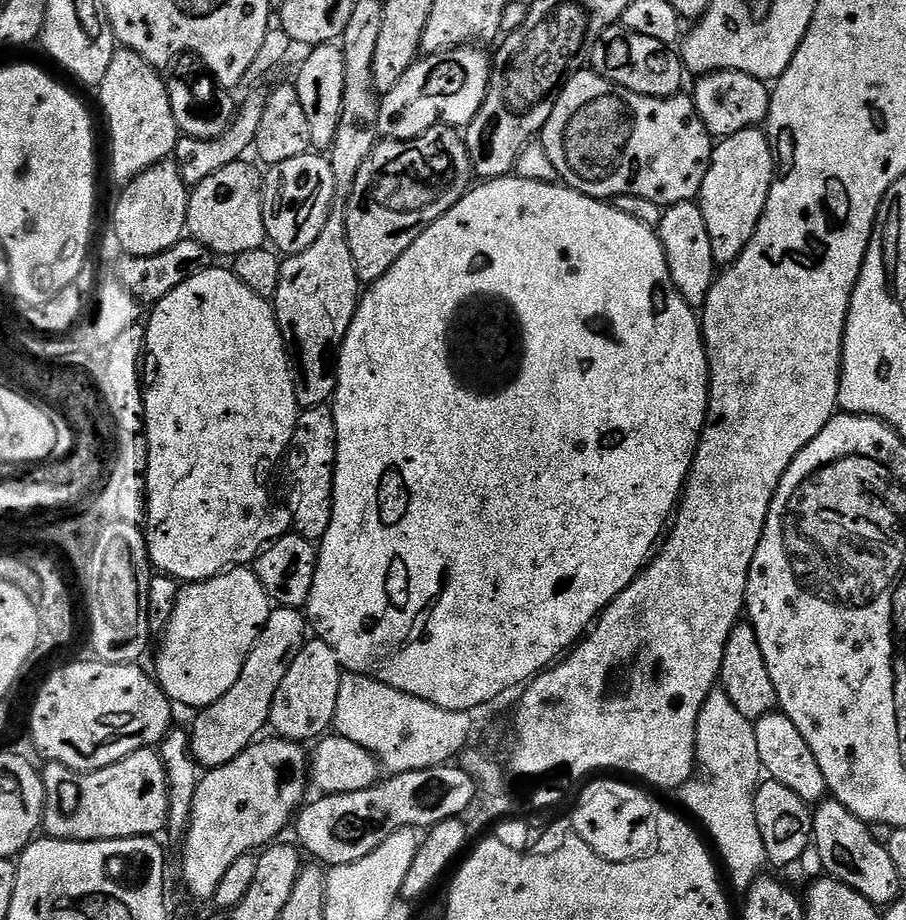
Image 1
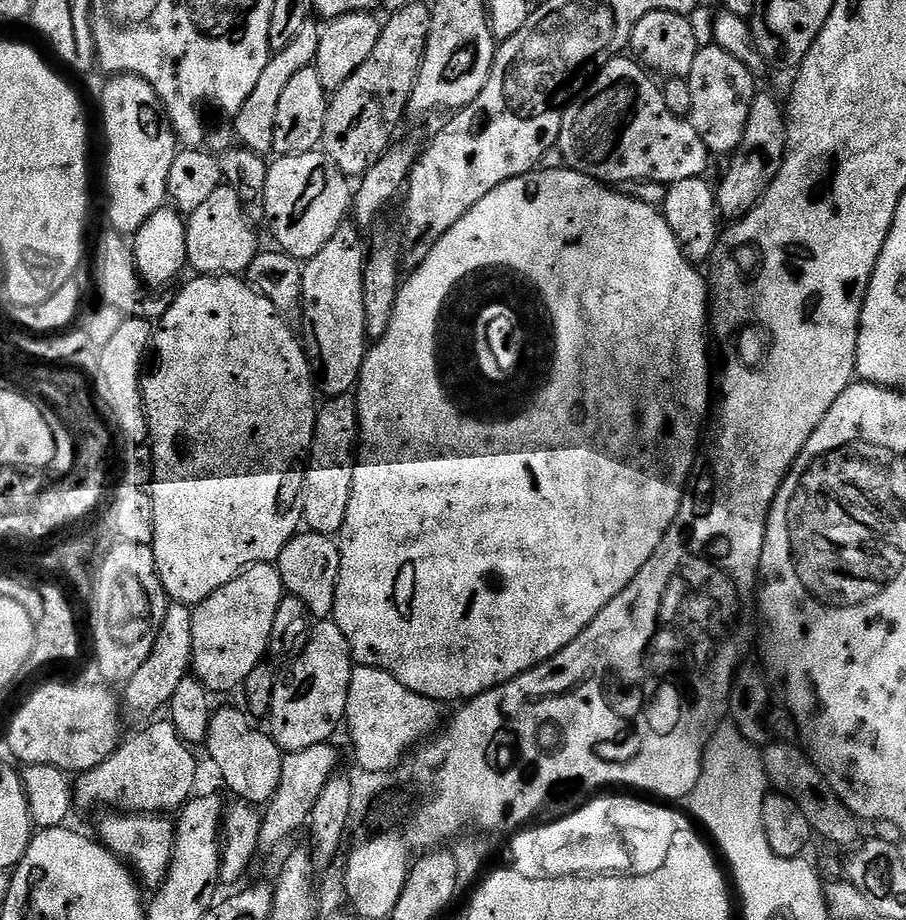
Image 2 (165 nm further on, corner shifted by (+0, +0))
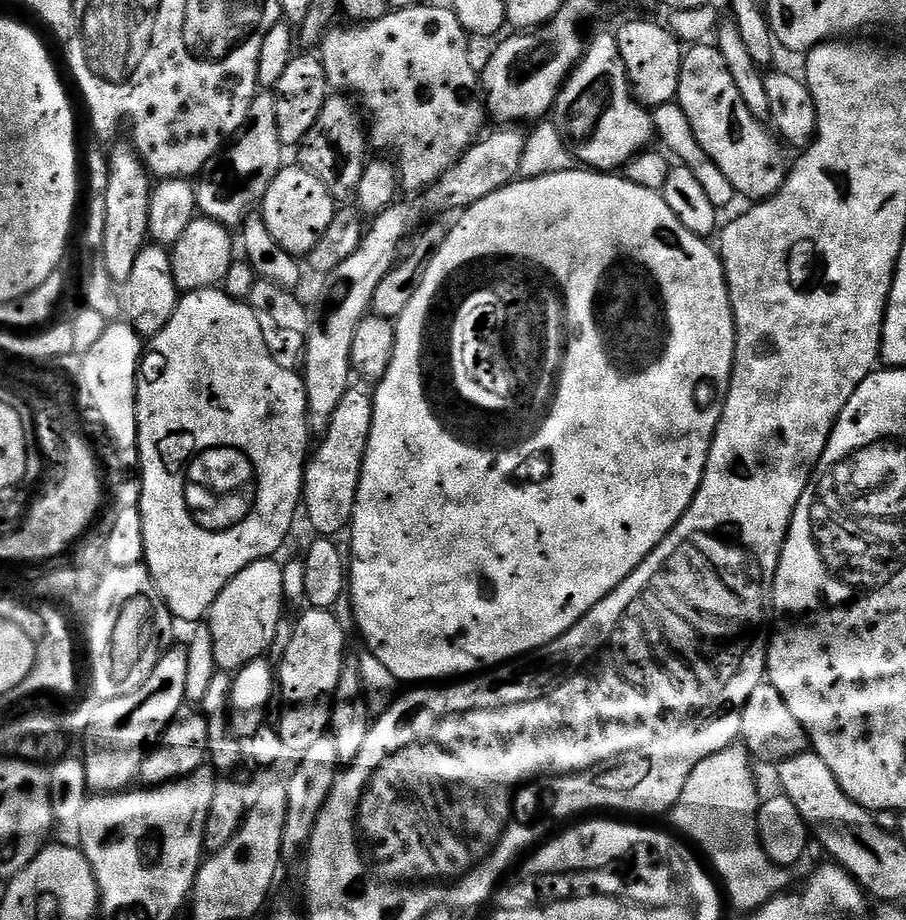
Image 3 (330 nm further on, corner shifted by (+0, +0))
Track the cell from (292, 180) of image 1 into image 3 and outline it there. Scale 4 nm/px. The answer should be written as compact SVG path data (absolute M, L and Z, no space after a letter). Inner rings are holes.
M299 163L281 167L276 177L270 182L262 201L262 217L277 244L281 244L286 251L296 258L307 257L315 244L322 238L322 234L330 226L338 204L334 197L326 190L324 183L310 170L301 168Z

